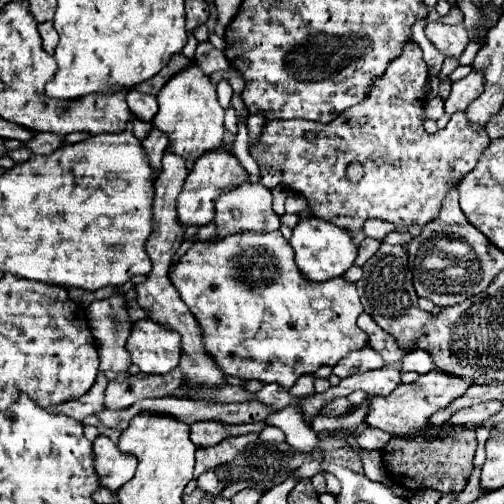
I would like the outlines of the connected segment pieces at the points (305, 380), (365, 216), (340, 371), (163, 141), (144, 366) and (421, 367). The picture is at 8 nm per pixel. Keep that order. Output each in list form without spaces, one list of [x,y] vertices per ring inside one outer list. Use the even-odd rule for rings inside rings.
[[[312,374],[301,376],[296,384],[289,390],[292,396],[301,397],[305,394],[314,394],[314,377]]]
[[[410,42],[404,46],[402,56],[390,62],[384,78],[376,82],[376,88],[364,102],[344,110],[330,124],[308,122],[308,120],[272,120],[264,124],[260,144],[252,146],[250,154],[256,158],[260,166],[280,168],[282,182],[290,190],[302,194],[308,200],[312,208],[312,216],[330,220],[338,228],[348,230],[356,246],[360,246],[360,242],[366,238],[364,222],[370,218],[380,218],[396,226],[418,224],[420,228],[424,228],[424,224],[436,220],[444,196],[450,192],[452,186],[458,186],[468,172],[472,172],[472,168],[480,158],[480,152],[484,152],[484,148],[490,144],[490,138],[484,130],[478,132],[476,128],[470,128],[464,112],[452,114],[444,130],[438,130],[436,134],[428,134],[420,118],[426,100],[426,92],[424,92],[426,80],[428,80],[428,66],[422,60],[422,50],[416,42]],[[306,132],[314,132],[316,140],[306,140],[304,138]],[[350,162],[360,162],[364,166],[364,176],[358,184],[352,184],[346,178],[346,168]]]
[[[370,346],[358,350],[358,352],[352,352],[350,356],[346,356],[336,368],[334,368],[334,374],[338,378],[346,378],[346,376],[352,376],[352,374],[358,374],[358,372],[368,372],[368,370],[376,370],[376,368],[382,368],[384,366],[384,360],[382,356],[378,356],[376,350],[372,350]]]
[[[154,128],[148,134],[148,138],[142,142],[142,148],[144,148],[146,156],[148,156],[148,164],[152,164],[152,170],[154,170],[154,180],[160,174],[160,164],[162,164],[162,154],[166,150],[166,144],[168,144],[168,138],[158,128]]]
[[[150,318],[138,320],[128,340],[128,352],[132,364],[144,374],[168,374],[180,360],[180,336]]]
[[[416,350],[416,352],[410,352],[404,360],[402,360],[402,368],[400,372],[406,374],[406,372],[418,372],[418,374],[426,374],[434,368],[434,360],[428,352],[422,352],[422,350]]]

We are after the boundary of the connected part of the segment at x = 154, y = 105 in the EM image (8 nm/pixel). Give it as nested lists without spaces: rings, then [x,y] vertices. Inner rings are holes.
[[[130,90],[126,94],[126,102],[130,106],[130,110],[144,122],[150,122],[156,112],[158,112],[158,102],[154,96],[148,96],[148,94],[142,94],[138,90]]]

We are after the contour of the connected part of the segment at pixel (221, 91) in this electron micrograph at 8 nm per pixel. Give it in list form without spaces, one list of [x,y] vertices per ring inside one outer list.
[[[222,80],[216,90],[218,90],[218,102],[220,102],[220,106],[222,106],[224,110],[228,110],[228,108],[230,108],[230,98],[232,98],[234,90],[230,88],[230,84],[228,84],[226,80]]]

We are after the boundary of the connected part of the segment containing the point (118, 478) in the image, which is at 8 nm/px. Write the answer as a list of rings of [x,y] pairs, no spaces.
[[[98,436],[94,442],[94,464],[96,474],[100,476],[100,486],[116,492],[122,484],[126,484],[136,472],[136,458],[130,454],[120,454],[116,444],[106,438]]]

